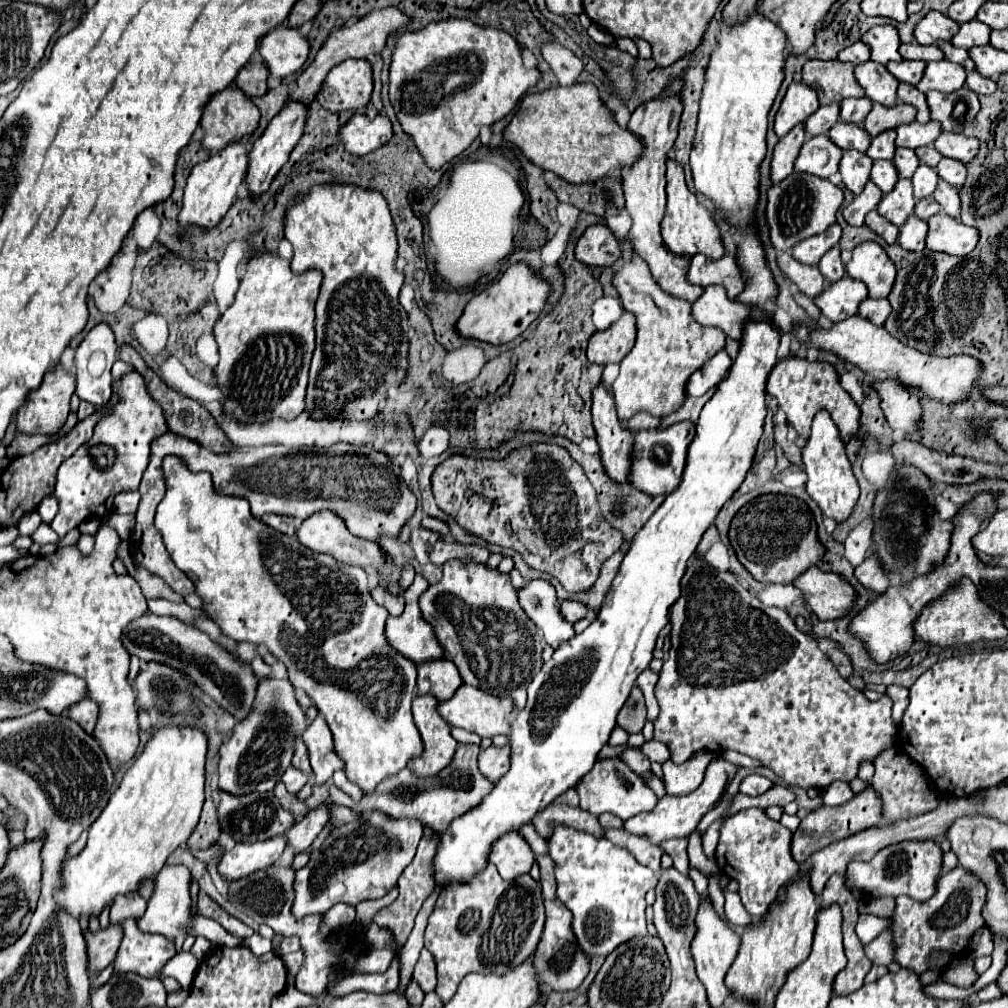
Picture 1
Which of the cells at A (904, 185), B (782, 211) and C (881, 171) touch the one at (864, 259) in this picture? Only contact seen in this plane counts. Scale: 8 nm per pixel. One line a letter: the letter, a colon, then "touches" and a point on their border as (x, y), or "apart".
A: apart
B: apart
C: apart

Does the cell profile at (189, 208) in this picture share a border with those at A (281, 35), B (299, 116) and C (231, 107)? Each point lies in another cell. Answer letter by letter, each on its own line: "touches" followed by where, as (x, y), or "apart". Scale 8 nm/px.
A: apart
B: touches (248, 163)
C: touches (226, 145)

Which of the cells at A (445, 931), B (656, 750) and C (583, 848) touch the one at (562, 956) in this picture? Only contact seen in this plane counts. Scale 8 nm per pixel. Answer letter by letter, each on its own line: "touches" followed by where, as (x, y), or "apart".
A: touches (543, 928)
B: apart
C: touches (572, 928)

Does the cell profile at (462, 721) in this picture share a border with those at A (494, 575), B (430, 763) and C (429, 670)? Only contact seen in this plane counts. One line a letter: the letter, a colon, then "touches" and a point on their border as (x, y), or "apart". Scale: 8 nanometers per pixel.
A: touches (489, 692)
B: touches (442, 715)
C: touches (452, 693)

